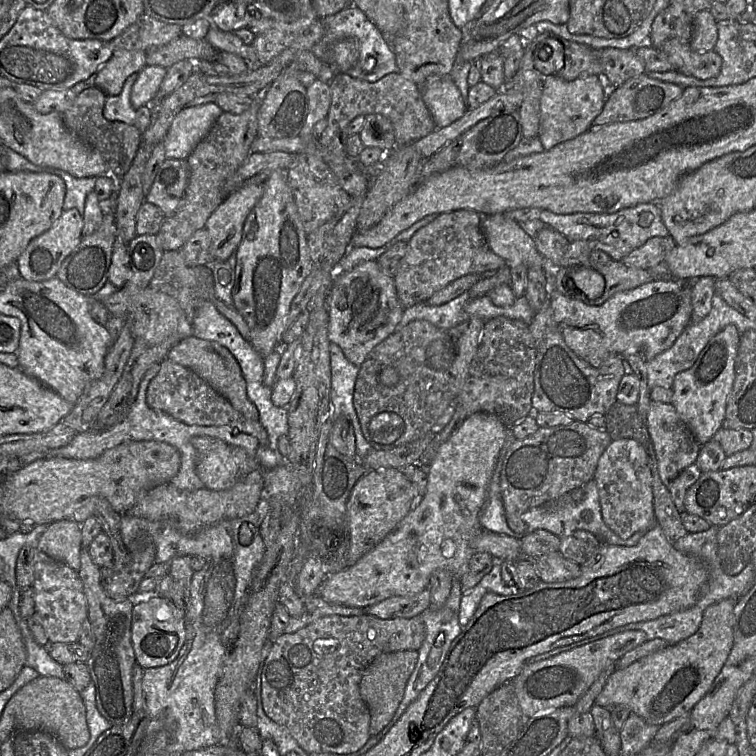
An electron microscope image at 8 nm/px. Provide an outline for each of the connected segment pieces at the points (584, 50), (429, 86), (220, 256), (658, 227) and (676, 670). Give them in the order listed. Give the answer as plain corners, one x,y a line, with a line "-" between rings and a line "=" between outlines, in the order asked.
558,36
555,37
564,49
564,66
556,74
558,77
565,81
572,81
587,75
602,77
599,50
=
450,75
430,76
419,86
419,90
436,128
450,125
459,119
467,109
460,91
=
265,182
246,184
228,196
208,218
205,227
211,238
211,255
215,261
225,261
234,254
242,240
245,221
264,192
=
642,203
620,209
614,213
575,213
555,214
543,210
538,220
561,233
569,242
576,240
588,241
592,249
605,252
614,261
620,261
645,242
655,237
666,237
669,232
661,217
657,203
=
726,598
711,604
704,610
700,626
694,634
642,657
626,668
615,669
595,703
608,709
625,705
646,723
657,726
689,714
712,685
730,652
736,601
736,598

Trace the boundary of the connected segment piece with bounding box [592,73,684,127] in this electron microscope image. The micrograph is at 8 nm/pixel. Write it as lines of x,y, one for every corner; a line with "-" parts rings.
645,73
641,74
609,91
604,107
594,119
592,126
599,127
612,123
630,122
648,118
665,109
678,99
683,92
684,89
676,84
651,79

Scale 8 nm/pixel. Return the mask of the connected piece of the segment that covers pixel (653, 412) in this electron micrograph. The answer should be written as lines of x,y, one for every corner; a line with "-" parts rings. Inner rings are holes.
651,401
645,423
656,455
660,479
668,487
685,468
696,463
701,445
672,404

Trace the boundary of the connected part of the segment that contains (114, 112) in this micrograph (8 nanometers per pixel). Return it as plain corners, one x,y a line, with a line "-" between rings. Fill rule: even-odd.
139,72
132,73
124,82
121,92
117,95
106,95
103,114
110,121
118,120
135,124
137,109
131,103
131,90

